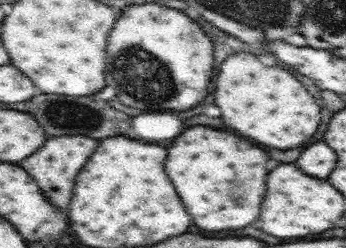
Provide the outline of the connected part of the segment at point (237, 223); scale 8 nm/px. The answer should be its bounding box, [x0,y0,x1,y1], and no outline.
[167,125,269,231]

